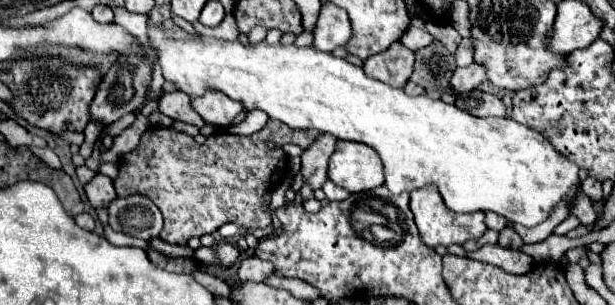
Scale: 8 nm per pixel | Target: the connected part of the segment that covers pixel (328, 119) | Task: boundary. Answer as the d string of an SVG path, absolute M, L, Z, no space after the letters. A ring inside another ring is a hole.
M151 27L151 29L149 29L149 35L151 35L151 41L153 41L155 49L159 51L157 61L161 63L163 77L165 77L167 81L175 83L183 93L187 93L187 95L203 95L203 91L207 91L207 89L223 91L227 97L231 97L231 99L243 103L243 107L245 107L247 111L261 109L261 111L265 111L271 119L279 119L279 121L283 121L285 125L289 125L289 127L293 127L293 129L317 129L317 131L321 131L321 133L331 133L331 135L335 135L337 139L349 139L349 141L365 143L365 145L373 147L373 149L379 153L379 157L381 157L381 161L383 161L383 165L385 165L385 185L387 185L389 191L395 193L395 195L399 195L399 193L403 193L403 191L409 191L409 193L411 193L411 191L417 189L417 187L423 187L423 185L427 185L427 183L433 183L433 185L437 185L437 189L439 189L439 193L441 193L445 205L447 205L451 211L455 211L455 213L467 213L467 211L493 211L493 213L497 213L497 215L503 215L507 221L513 221L513 223L519 223L519 225L525 225L525 227L535 227L535 225L543 223L543 221L549 217L549 211L551 211L555 205L559 205L561 201L565 201L567 207L569 207L569 215L579 217L579 221L581 221L583 225L595 223L595 209L593 209L591 199L581 191L581 183L579 183L579 175L577 175L575 163L569 161L569 159L567 159L565 155L561 155L559 151L555 151L553 145L551 145L541 133L537 133L537 131L533 131L533 129L529 129L529 127L525 127L525 125L521 125L521 123L517 123L517 121L513 121L513 119L509 119L509 117L485 117L485 119L481 119L481 117L473 117L473 115L461 111L461 109L455 107L455 105L447 105L447 103L443 103L443 101L435 101L435 99L427 97L425 93L419 95L419 97L409 97L409 95L403 93L403 89L385 85L385 83L381 83L381 81L377 81L377 79L369 79L369 77L363 73L361 67L355 67L355 65L347 63L345 59L333 57L331 53L321 53L321 51L317 51L315 47L303 47L303 49L299 49L299 47L295 47L295 45L287 45L287 47L285 47L285 45L281 45L281 43L267 45L265 41L261 41L261 43L257 43L257 45L243 45L243 43L239 43L239 41L231 43L231 41L209 39L209 37L199 37L199 39L193 37L193 39L189 39L189 41L171 41L171 39L167 39L165 31L161 31L161 29L157 29L157 27Z

